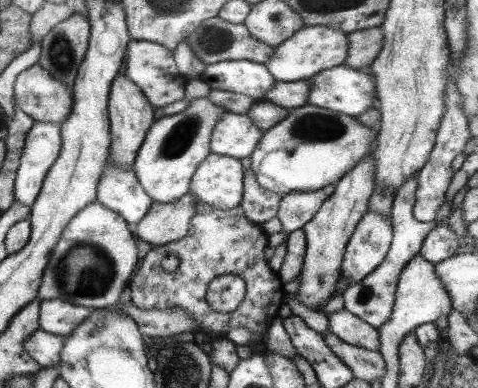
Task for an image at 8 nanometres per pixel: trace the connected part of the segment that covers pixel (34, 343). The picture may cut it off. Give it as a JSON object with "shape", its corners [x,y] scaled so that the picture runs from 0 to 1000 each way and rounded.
{"shape":[[[79,845],[48,874],[48,892],[84,948],[105,948],[123,943],[126,902],[134,881],[136,869],[96,858]]]}

